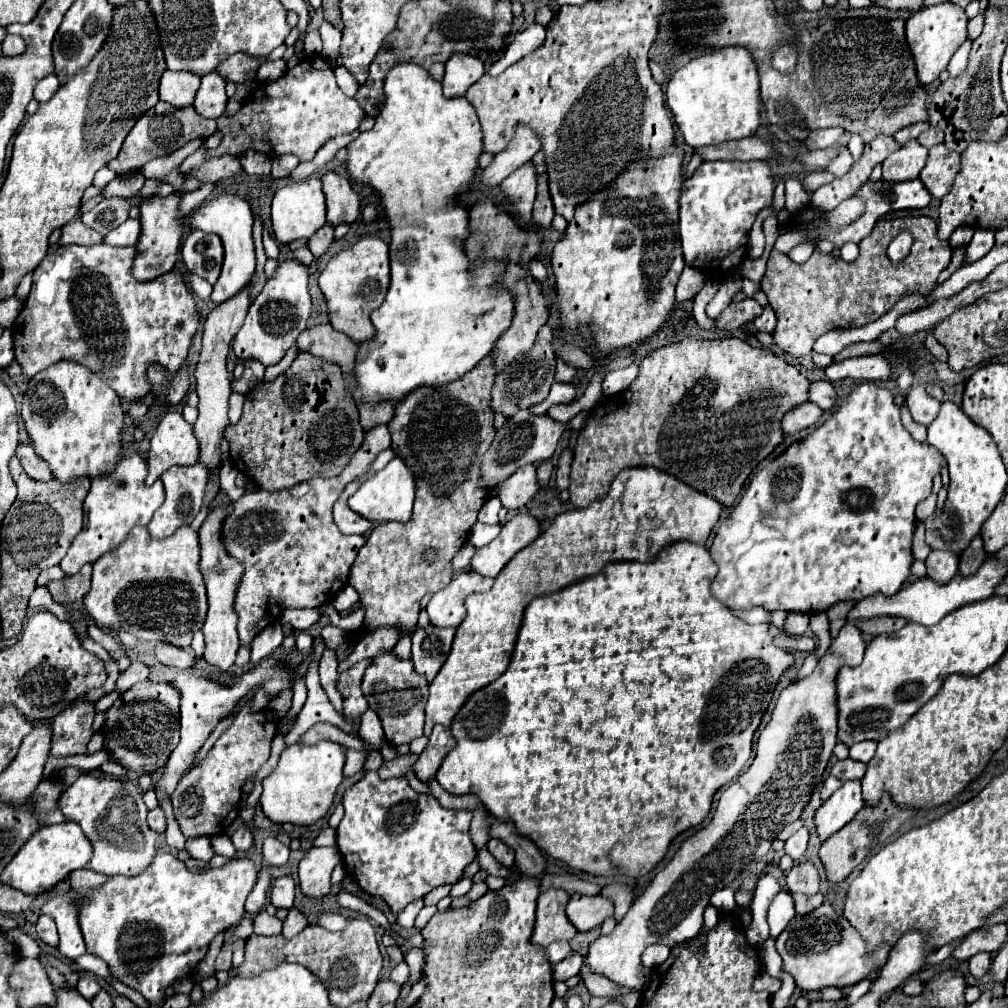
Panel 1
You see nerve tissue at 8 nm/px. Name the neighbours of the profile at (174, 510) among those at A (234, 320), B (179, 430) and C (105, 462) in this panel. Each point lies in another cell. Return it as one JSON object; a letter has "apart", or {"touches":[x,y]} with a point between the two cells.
{"A":{"touches":[205,465]},"B":{"touches":[178,465]},"C":"apart"}

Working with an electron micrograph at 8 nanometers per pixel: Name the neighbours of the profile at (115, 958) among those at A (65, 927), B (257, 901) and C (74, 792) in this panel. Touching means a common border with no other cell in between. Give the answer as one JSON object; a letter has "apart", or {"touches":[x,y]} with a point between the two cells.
{"A":{"touches":[77,920]},"B":{"touches":[250,891]},"C":{"touches":[138,872]}}

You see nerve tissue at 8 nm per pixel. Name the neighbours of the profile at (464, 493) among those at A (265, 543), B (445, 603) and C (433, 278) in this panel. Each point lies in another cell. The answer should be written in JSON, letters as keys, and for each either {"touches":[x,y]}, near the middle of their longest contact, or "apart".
{"A":{"touches":[354,560]},"B":{"touches":[445,585]},"C":{"touches":[442,384]}}

